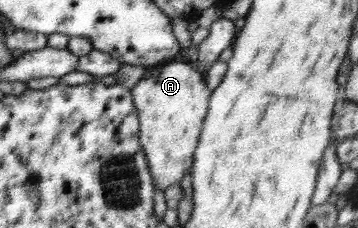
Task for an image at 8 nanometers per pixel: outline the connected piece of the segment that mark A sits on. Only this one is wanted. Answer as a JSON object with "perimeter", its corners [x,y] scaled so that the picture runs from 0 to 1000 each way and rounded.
{"perimeter":[[[480,268],[408,303],[405,329],[366,395],[391,518],[391,636],[436,825],[455,842],[531,754],[545,654],[564,596],[584,487],[587,390],[547,294]]]}

